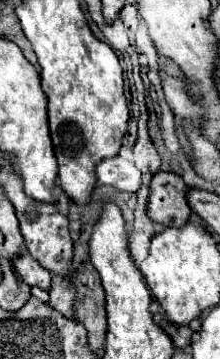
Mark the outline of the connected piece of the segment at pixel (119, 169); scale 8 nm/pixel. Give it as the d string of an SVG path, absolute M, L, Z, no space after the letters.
M119 155L111 159L103 159L97 165L97 179L99 183L111 185L127 193L137 193L141 189L141 171L133 161L127 161Z

